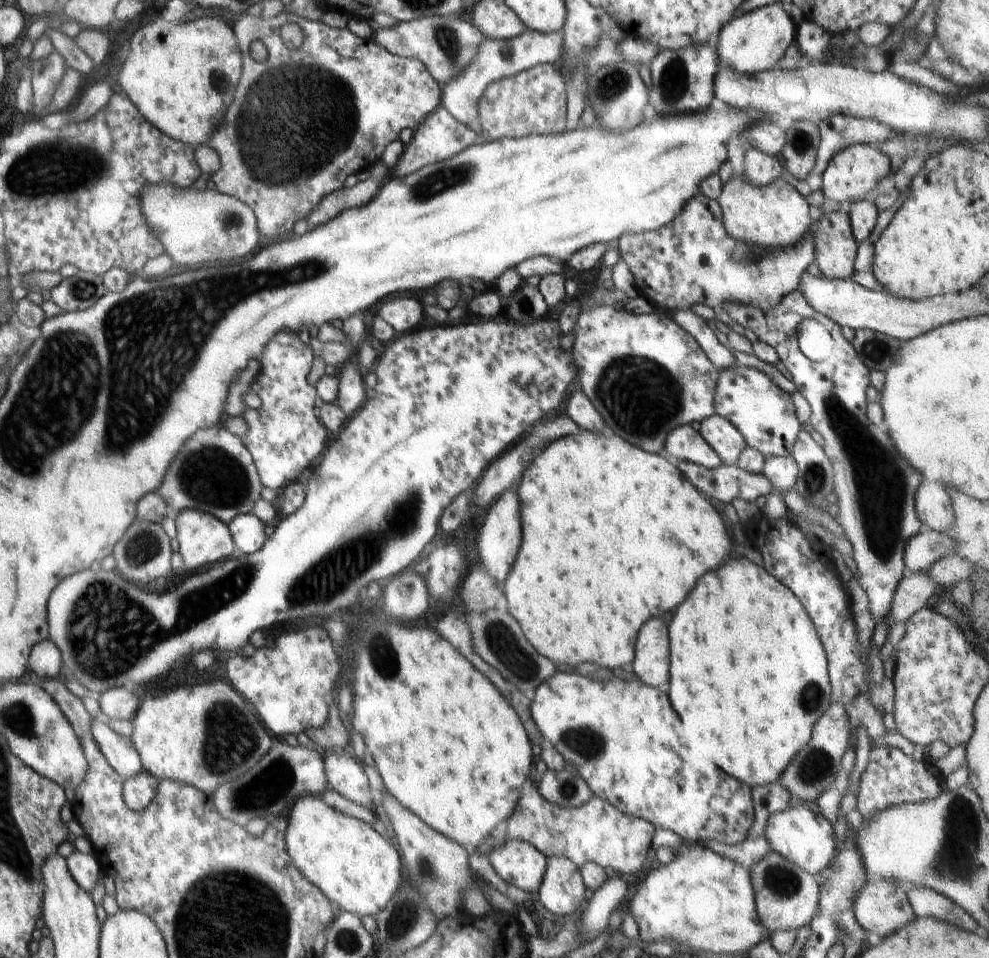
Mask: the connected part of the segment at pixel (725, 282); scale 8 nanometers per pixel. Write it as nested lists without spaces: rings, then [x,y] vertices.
[[[699,191],[682,206],[682,210],[674,216],[674,220],[669,225],[662,226],[658,230],[624,234],[618,241],[618,246],[620,246],[624,262],[628,264],[630,272],[634,276],[634,290],[656,308],[665,311],[673,308],[682,310],[696,304],[706,304],[714,310],[716,321],[726,324],[736,334],[744,336],[745,328],[730,318],[730,314],[724,308],[724,302],[736,302],[738,306],[770,310],[787,294],[798,289],[801,275],[807,269],[813,268],[816,259],[814,245],[814,230],[816,228],[818,228],[818,221],[812,230],[792,248],[753,246],[750,242],[742,242],[742,240],[730,238],[726,234],[719,202],[706,198]]]

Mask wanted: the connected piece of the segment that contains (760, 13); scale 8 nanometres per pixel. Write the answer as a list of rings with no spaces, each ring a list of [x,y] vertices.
[[[780,4],[758,7],[747,13],[734,16],[719,32],[719,39],[716,46],[718,62],[719,64],[728,64],[730,70],[738,70],[738,72],[742,72],[742,74],[756,74],[757,72],[776,69],[778,62],[783,58],[786,50],[792,42],[795,42],[797,27],[790,15],[786,13],[786,10],[784,10],[784,7],[780,6]]]

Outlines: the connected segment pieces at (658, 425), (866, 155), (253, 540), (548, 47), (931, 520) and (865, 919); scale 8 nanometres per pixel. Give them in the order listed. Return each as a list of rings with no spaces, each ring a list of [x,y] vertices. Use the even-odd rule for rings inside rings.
[[[594,306],[590,310],[581,310],[575,327],[572,328],[574,334],[574,343],[572,346],[572,362],[574,362],[574,370],[576,370],[576,379],[580,386],[582,394],[593,402],[594,408],[598,410],[600,416],[608,426],[608,431],[620,434],[624,440],[628,440],[630,444],[646,450],[646,452],[660,452],[664,449],[665,439],[674,428],[682,425],[690,425],[692,422],[701,422],[705,418],[714,414],[714,390],[716,390],[716,380],[718,380],[718,369],[707,356],[704,356],[704,351],[698,344],[698,341],[690,336],[676,321],[667,318],[664,313],[652,311],[645,314],[634,314],[625,309],[616,306]],[[684,366],[690,366],[692,370],[686,372]]]
[[[867,144],[850,145],[834,155],[816,183],[822,188],[825,198],[844,207],[871,198],[875,194],[878,182],[890,172],[890,159],[880,149]]]
[[[237,514],[228,524],[235,545],[242,552],[242,555],[254,554],[258,552],[264,542],[265,524],[253,514]]]
[[[526,29],[520,36],[512,40],[491,39],[486,37],[482,46],[478,48],[478,56],[472,64],[450,84],[442,88],[442,104],[444,108],[456,113],[460,122],[470,126],[472,130],[480,131],[478,102],[487,86],[498,79],[518,76],[525,70],[530,70],[538,64],[552,64],[560,67],[564,56],[564,36],[561,30],[542,34],[541,32]]]
[[[922,482],[915,494],[915,511],[924,526],[945,533],[954,524],[950,498],[940,484]]]
[[[886,880],[864,882],[854,900],[854,914],[864,930],[882,938],[894,934],[898,928],[916,918],[908,902],[906,888]]]

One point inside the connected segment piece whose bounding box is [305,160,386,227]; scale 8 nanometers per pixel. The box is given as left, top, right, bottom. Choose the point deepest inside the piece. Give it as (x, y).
(331, 205)

